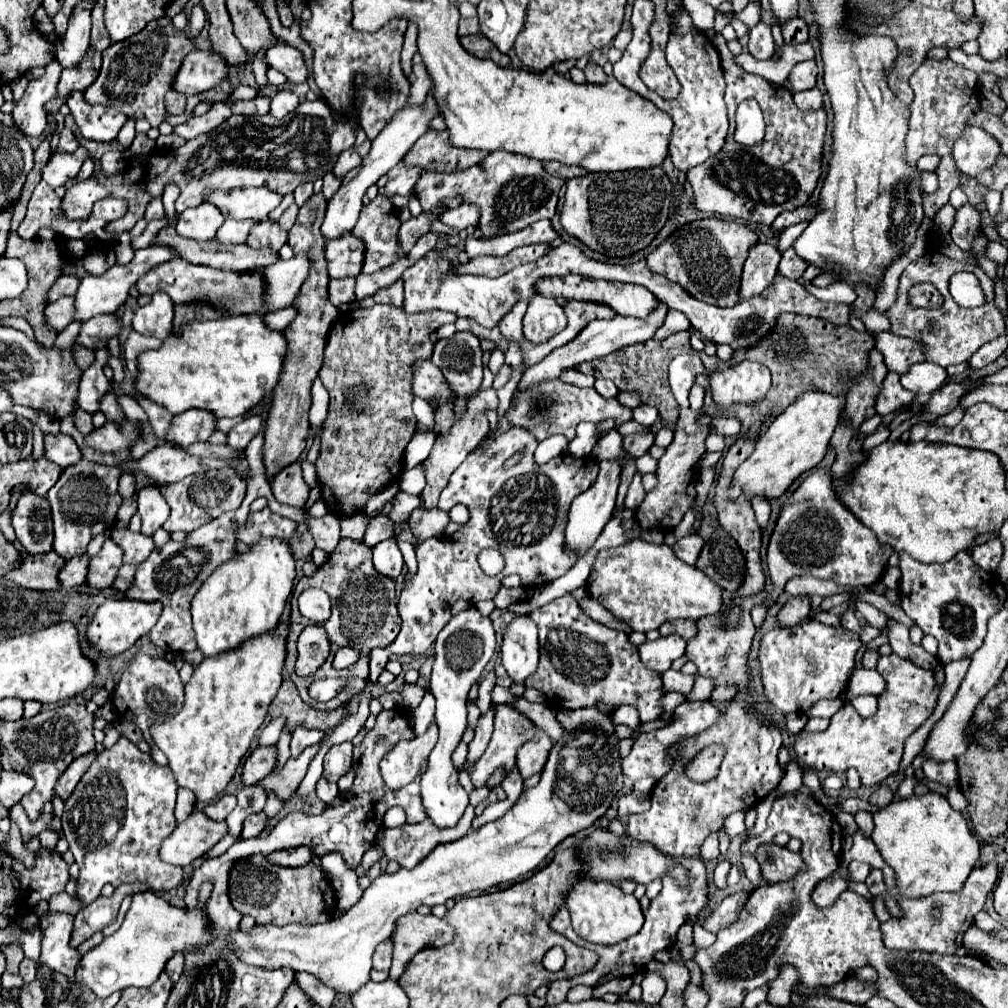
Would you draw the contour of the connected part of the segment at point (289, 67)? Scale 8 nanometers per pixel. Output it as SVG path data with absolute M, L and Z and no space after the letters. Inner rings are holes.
M274 41L268 47L268 63L270 67L282 71L292 83L304 83L308 77L308 69L304 65L304 57L298 49L290 47L284 41Z

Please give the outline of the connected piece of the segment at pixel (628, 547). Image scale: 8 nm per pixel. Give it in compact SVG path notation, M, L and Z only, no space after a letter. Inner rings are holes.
M630 539L620 547L602 549L592 565L586 589L588 595L604 605L616 619L628 623L632 631L642 633L658 629L662 623L676 617L698 619L722 607L722 587L700 569L680 561L672 547L654 545L644 539Z

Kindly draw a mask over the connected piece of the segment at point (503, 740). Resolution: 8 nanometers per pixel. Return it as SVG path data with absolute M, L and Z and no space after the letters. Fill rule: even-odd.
M494 705L494 711L496 711L496 713L494 713L494 733L492 733L490 745L488 745L482 761L478 761L476 769L474 769L472 775L470 775L470 777L472 777L472 783L474 783L476 787L486 785L486 781L494 775L496 769L502 769L502 771L508 775L508 773L516 767L516 753L518 753L518 749L520 749L526 741L530 741L530 739L536 735L536 731L538 731L536 723L534 723L526 713L522 713L520 709L516 709L516 707L512 707L512 705Z

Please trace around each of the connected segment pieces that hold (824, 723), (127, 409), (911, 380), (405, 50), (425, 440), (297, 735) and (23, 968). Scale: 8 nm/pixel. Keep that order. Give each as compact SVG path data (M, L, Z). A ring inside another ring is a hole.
M810 717L808 719L808 723L806 723L806 727L800 731L800 733L820 733L820 731L824 731L826 727L828 727L828 719L822 719L822 717Z
M122 395L120 397L120 405L124 407L124 415L128 419L134 419L134 421L144 421L144 425L150 425L148 423L148 417L144 413L144 409L136 403L136 399L132 395Z
M924 361L912 365L912 369L900 377L900 383L914 395L932 395L946 383L946 379L948 373L944 367Z
M408 23L408 31L406 31L406 37L404 37L404 47L402 47L402 63L404 63L404 73L410 75L412 73L412 57L414 53L418 51L416 47L416 25Z
M420 429L418 433L414 433L408 447L406 447L406 453L404 453L404 469L412 469L412 467L420 465L430 455L434 441L436 441L434 431Z
M296 729L292 735L292 743L290 743L290 751L292 755L300 755L308 745L314 745L318 741L322 741L326 737L324 731L320 729Z
M22 959L20 963L20 975L24 979L24 983L30 983L36 979L36 961L32 959Z

